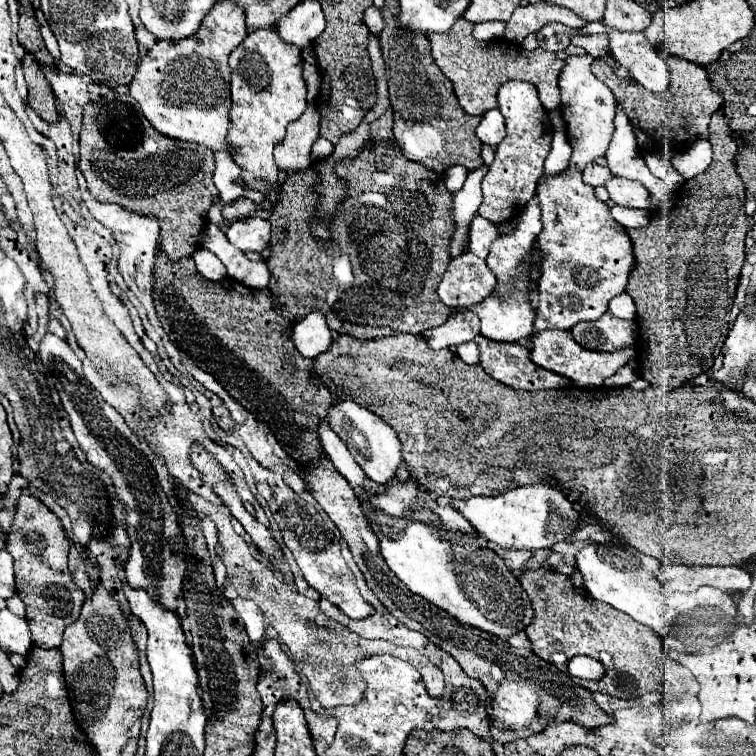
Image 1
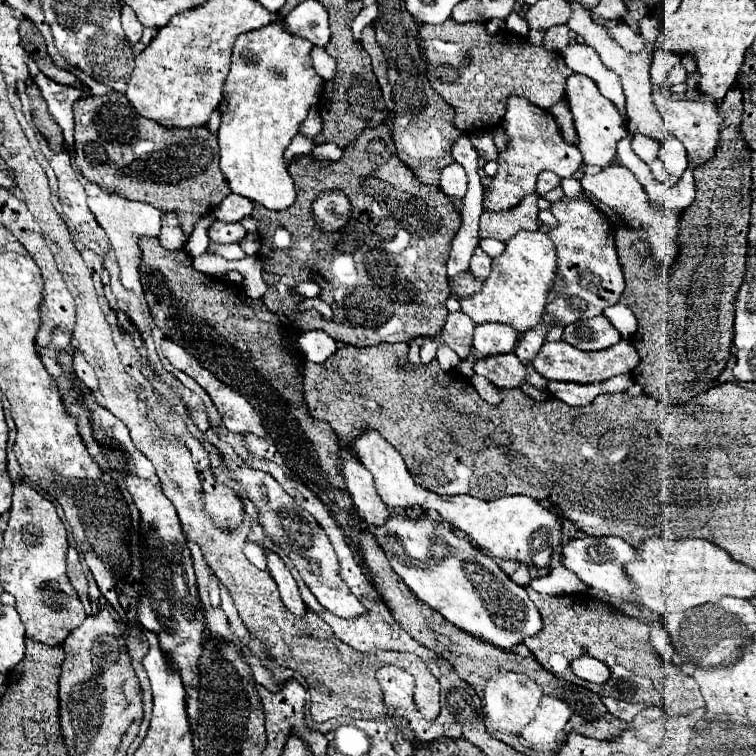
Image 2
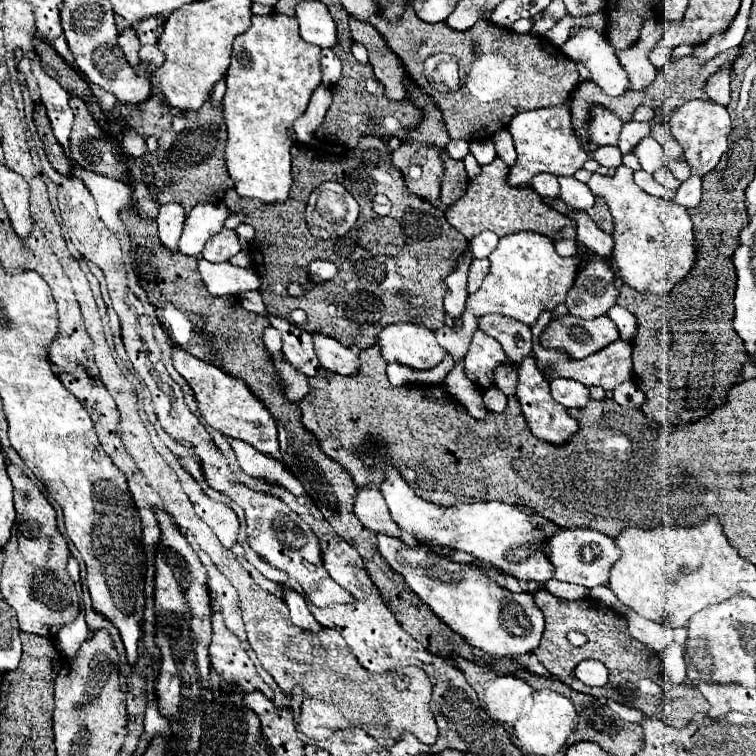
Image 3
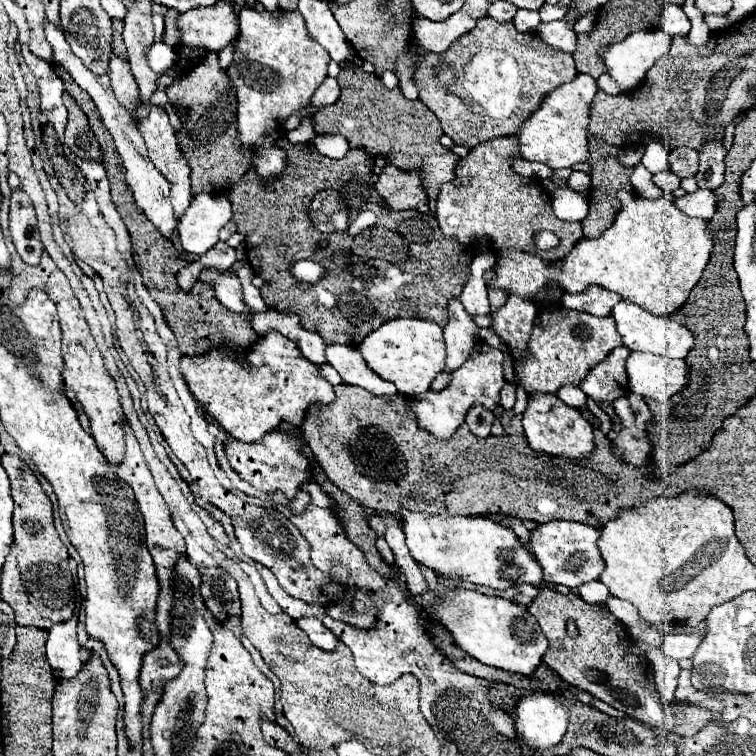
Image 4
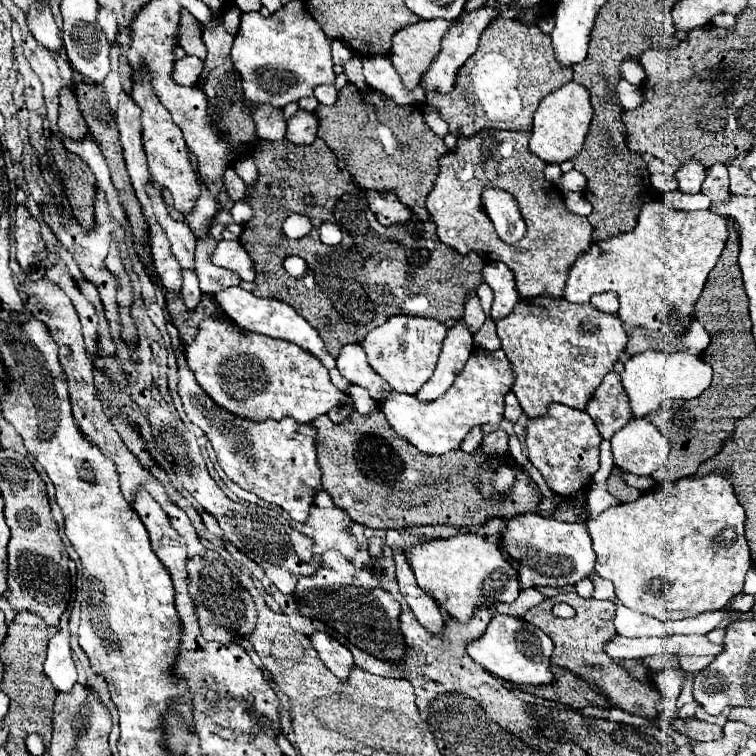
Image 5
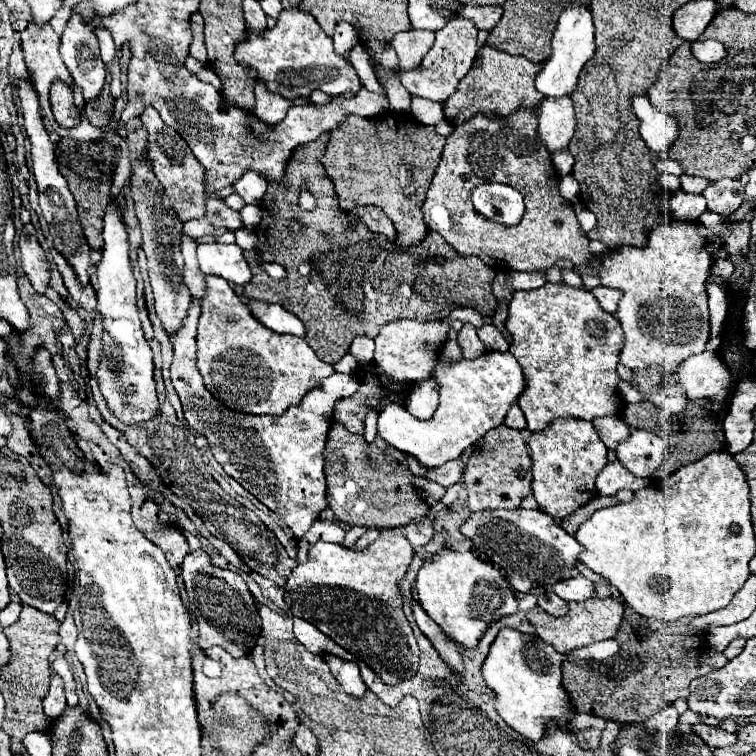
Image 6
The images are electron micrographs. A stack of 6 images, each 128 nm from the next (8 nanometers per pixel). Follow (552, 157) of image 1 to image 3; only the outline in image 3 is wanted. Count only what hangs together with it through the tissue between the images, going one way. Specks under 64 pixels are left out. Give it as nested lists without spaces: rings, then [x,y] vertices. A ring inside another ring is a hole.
[[[538,174],[538,176],[532,180],[532,188],[534,188],[538,194],[558,194],[558,192],[560,192],[558,178],[552,176],[552,174]],[[480,232],[476,238],[472,238],[474,258],[488,258],[490,252],[494,252],[498,244],[498,236],[492,232]]]

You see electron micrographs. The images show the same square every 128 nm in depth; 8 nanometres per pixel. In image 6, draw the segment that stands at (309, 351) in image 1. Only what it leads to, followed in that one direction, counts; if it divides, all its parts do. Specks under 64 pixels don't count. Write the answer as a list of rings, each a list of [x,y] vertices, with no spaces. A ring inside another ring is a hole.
[[[356,336],[350,344],[350,354],[358,362],[360,368],[366,368],[372,364],[372,354],[374,354],[374,340],[368,336]]]

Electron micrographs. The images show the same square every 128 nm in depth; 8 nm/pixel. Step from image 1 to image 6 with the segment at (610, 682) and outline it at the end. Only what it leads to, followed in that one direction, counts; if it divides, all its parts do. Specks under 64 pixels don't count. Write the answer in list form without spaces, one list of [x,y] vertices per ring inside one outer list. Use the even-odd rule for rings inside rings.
[[[590,598],[590,600],[584,600],[584,602],[570,602],[570,612],[566,616],[562,616],[562,618],[550,616],[540,606],[532,608],[526,614],[526,618],[534,626],[536,634],[542,640],[546,640],[548,644],[552,644],[558,654],[564,654],[564,656],[568,656],[570,652],[574,652],[578,648],[590,646],[590,644],[594,644],[598,640],[612,638],[616,634],[616,630],[618,630],[618,624],[620,624],[622,616],[624,616],[624,604],[620,600],[614,600],[614,598],[604,598],[604,600]],[[694,724],[692,732],[700,736],[710,748],[722,748],[722,746],[730,746],[732,742],[736,742],[736,734],[730,734],[722,728],[708,726],[708,724]]]

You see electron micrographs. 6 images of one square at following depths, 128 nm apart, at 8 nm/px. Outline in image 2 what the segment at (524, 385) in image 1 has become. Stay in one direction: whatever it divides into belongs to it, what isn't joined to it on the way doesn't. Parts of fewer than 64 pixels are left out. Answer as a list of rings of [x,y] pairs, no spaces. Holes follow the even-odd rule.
[[[514,352],[504,356],[488,356],[488,360],[476,360],[474,372],[488,378],[498,388],[520,388],[520,384],[528,382],[536,388],[548,388],[550,380],[544,380],[532,364],[524,364]]]

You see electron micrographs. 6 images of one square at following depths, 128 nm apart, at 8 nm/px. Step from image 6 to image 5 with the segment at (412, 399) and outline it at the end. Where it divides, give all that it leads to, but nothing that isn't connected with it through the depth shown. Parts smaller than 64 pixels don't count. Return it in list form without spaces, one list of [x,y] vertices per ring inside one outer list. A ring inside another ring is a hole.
[[[456,320],[456,324],[448,328],[448,336],[442,344],[438,366],[432,378],[420,388],[416,398],[430,402],[442,396],[464,368],[472,350],[474,350],[474,334],[470,332],[468,324],[464,324],[464,320]]]

